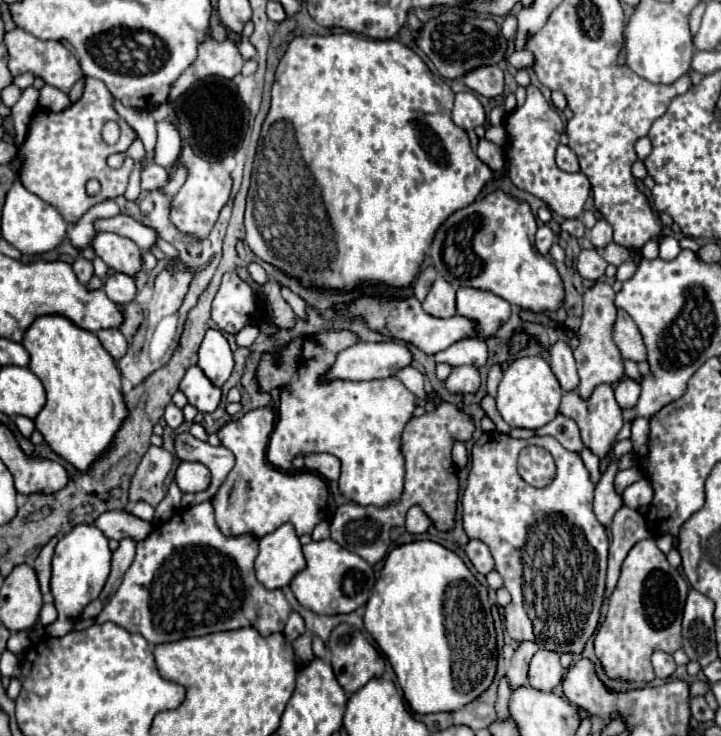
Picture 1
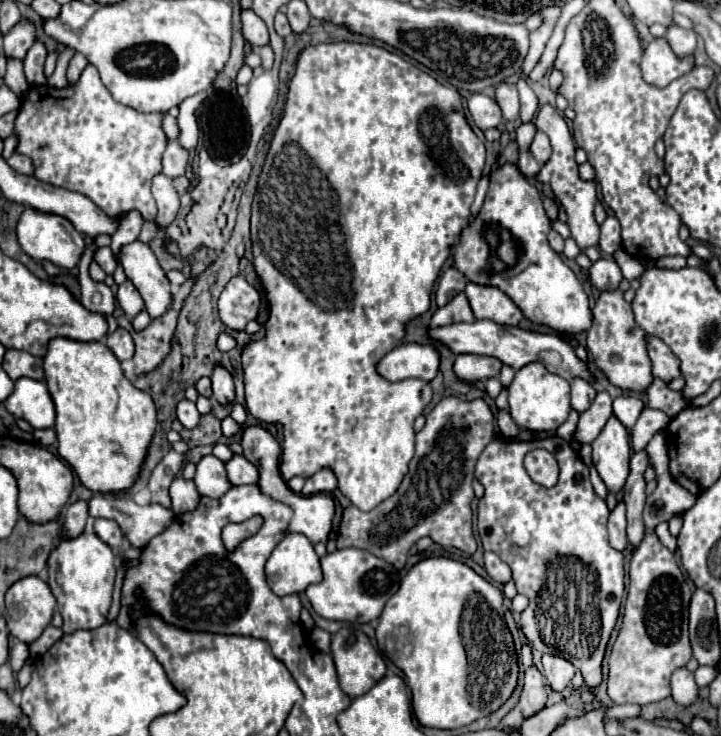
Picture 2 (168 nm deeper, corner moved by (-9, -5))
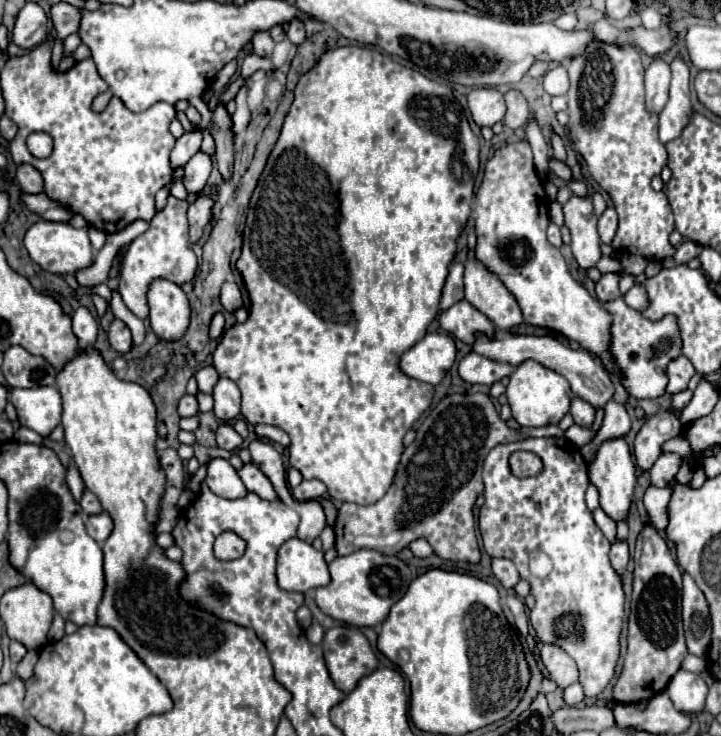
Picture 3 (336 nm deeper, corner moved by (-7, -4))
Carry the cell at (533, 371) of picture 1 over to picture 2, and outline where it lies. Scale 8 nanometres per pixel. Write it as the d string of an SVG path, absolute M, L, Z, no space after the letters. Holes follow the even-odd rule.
M528 363L526 367L516 371L514 381L508 387L508 403L510 415L520 429L528 431L556 431L570 413L570 385L560 375L550 373L542 363Z

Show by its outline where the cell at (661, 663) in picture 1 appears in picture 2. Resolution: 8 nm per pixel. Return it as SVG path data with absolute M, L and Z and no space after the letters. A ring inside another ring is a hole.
M680 667L672 673L672 697L680 705L690 705L698 695L698 685L694 683L694 675L686 669Z

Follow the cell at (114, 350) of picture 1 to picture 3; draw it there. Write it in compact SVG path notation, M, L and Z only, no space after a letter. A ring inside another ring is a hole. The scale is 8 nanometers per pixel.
M118 318L110 324L108 340L110 340L110 346L112 346L116 352L120 352L120 354L124 354L124 352L128 352L128 350L132 348L130 330L128 330L128 326L126 326L122 320L118 320Z

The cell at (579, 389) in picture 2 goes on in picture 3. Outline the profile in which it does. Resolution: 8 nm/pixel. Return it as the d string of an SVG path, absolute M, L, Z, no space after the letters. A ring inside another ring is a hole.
M578 396L572 398L572 406L570 406L570 414L574 418L574 424L590 428L594 422L594 414L596 410L590 404L584 404L584 400L580 400Z

